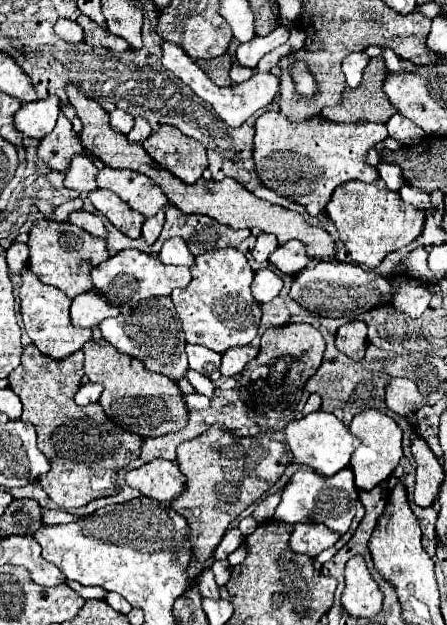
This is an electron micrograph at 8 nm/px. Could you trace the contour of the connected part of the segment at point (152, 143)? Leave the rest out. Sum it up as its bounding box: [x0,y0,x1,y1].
[143,125,207,185]

